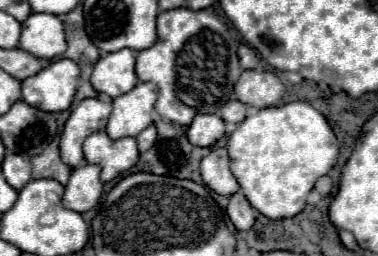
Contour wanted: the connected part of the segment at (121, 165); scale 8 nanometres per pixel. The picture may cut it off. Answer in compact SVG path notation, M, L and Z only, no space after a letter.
M98 131L92 133L86 141L84 141L84 157L88 163L96 163L102 167L102 181L112 181L116 175L120 175L122 171L128 171L132 165L136 165L138 161L138 147L136 147L136 139L134 137L124 137L124 139L110 139L106 135L106 131Z

